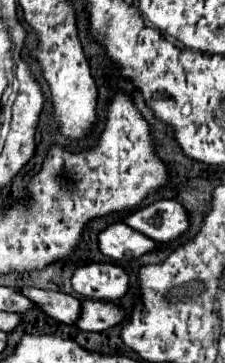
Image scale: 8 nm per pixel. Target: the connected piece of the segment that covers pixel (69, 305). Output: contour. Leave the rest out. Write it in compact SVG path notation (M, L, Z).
M22 288L20 290L30 302L36 304L38 310L42 310L46 316L64 322L74 324L78 320L78 306L80 302L74 296L52 292L52 290L40 290L40 288Z

